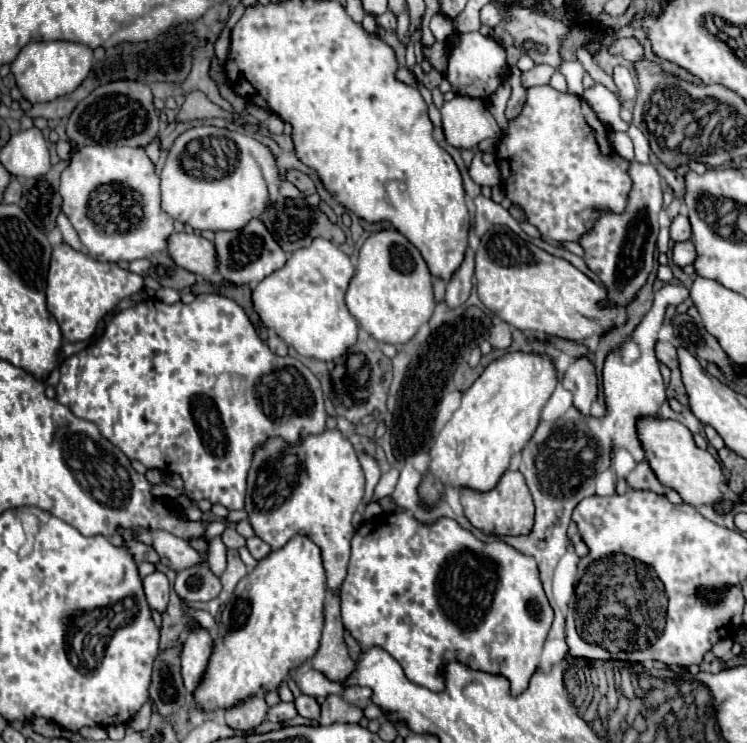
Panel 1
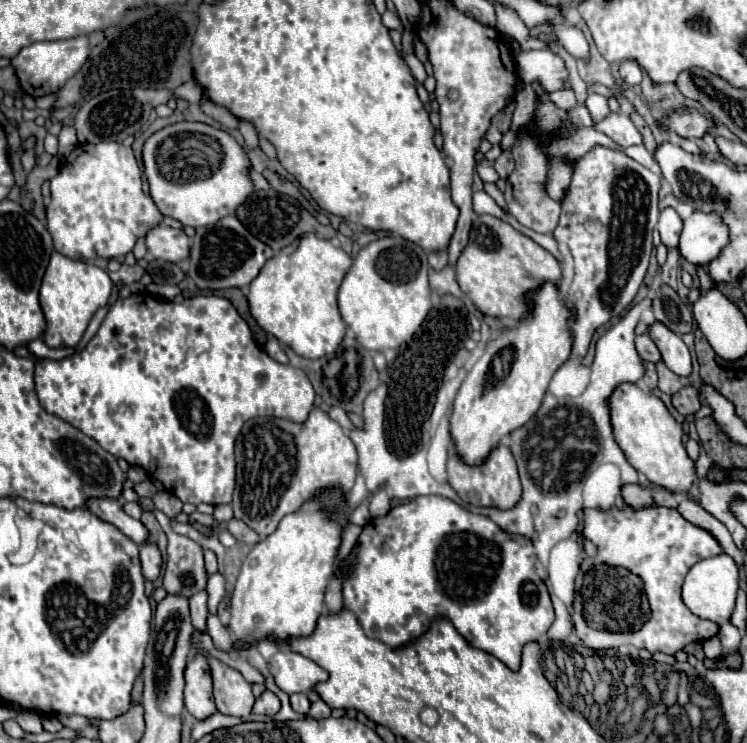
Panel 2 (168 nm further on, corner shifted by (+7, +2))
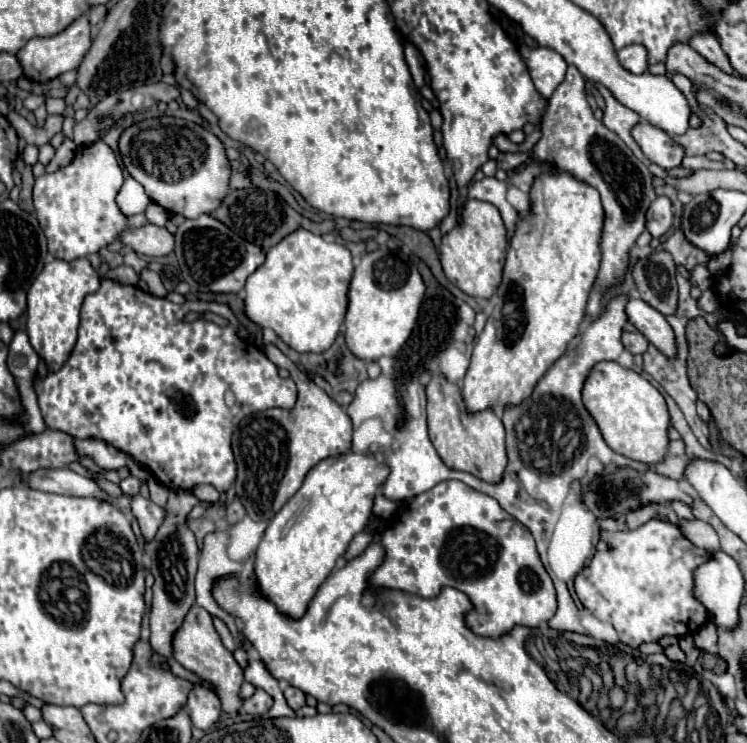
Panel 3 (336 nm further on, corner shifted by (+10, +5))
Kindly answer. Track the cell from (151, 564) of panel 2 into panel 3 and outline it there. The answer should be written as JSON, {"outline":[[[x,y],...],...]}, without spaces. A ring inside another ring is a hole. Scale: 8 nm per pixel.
{"outline":[[[132,497],[132,513],[140,525],[142,541],[152,541],[156,537],[156,529],[160,529],[160,521],[164,521],[164,509],[144,497]]]}

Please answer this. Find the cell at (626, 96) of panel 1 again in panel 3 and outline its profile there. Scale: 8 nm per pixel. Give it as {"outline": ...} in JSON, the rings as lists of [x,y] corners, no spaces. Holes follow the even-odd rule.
{"outline":[[[628,45],[618,51],[618,61],[628,69],[630,73],[646,73],[648,63],[646,63],[646,49],[642,45]]]}

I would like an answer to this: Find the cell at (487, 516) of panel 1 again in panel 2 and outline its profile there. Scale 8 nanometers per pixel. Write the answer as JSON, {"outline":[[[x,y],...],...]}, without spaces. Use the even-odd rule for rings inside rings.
{"outline":[[[449,442],[449,460],[447,460],[447,482],[457,490],[463,502],[473,506],[497,506],[497,508],[511,508],[511,504],[519,502],[521,484],[517,476],[517,466],[511,450],[503,444],[491,450],[487,460],[477,466],[469,466],[461,460],[455,450],[455,444]]]}

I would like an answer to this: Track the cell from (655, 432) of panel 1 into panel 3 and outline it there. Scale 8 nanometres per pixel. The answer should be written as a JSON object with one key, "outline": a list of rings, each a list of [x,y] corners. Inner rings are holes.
{"outline":[[[614,361],[596,363],[584,383],[582,399],[586,409],[598,423],[604,441],[608,443],[610,449],[634,461],[642,461],[646,465],[664,461],[670,443],[668,439],[668,429],[672,425],[670,413],[662,393],[656,387],[652,387],[642,375],[624,369]]]}

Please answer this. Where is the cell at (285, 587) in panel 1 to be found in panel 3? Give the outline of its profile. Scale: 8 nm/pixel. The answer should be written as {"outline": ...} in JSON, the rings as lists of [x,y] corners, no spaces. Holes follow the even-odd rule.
{"outline":[[[346,453],[338,457],[328,457],[306,475],[304,485],[274,515],[254,553],[252,577],[256,577],[256,589],[260,589],[260,593],[264,593],[264,597],[268,597],[268,601],[272,601],[276,609],[280,609],[280,613],[288,613],[288,617],[300,617],[300,613],[308,609],[308,601],[312,601],[316,589],[320,589],[320,585],[328,579],[328,573],[334,571],[338,557],[344,555],[352,537],[366,527],[372,513],[374,493],[384,483],[386,475],[388,467],[380,463],[374,455]]]}

